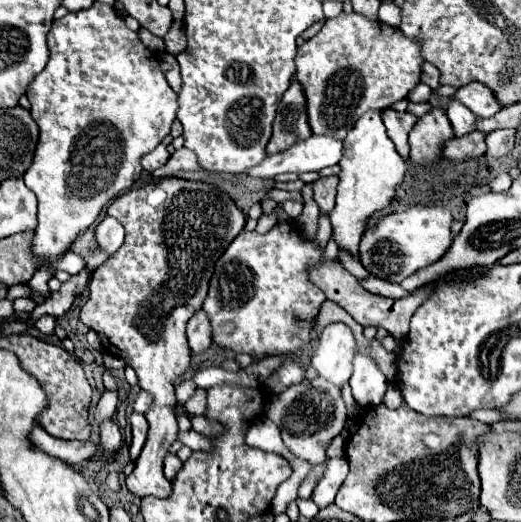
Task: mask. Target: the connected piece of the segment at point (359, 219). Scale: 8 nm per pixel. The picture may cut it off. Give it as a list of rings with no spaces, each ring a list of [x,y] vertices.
[[[379,112],[363,114],[363,118],[359,118],[359,122],[351,128],[343,142],[343,158],[339,166],[341,182],[337,186],[337,204],[329,214],[333,224],[333,240],[339,250],[349,252],[351,256],[359,256],[359,240],[367,218],[391,204],[395,190],[403,182],[407,170],[405,160],[397,154],[391,138],[385,132]]]

